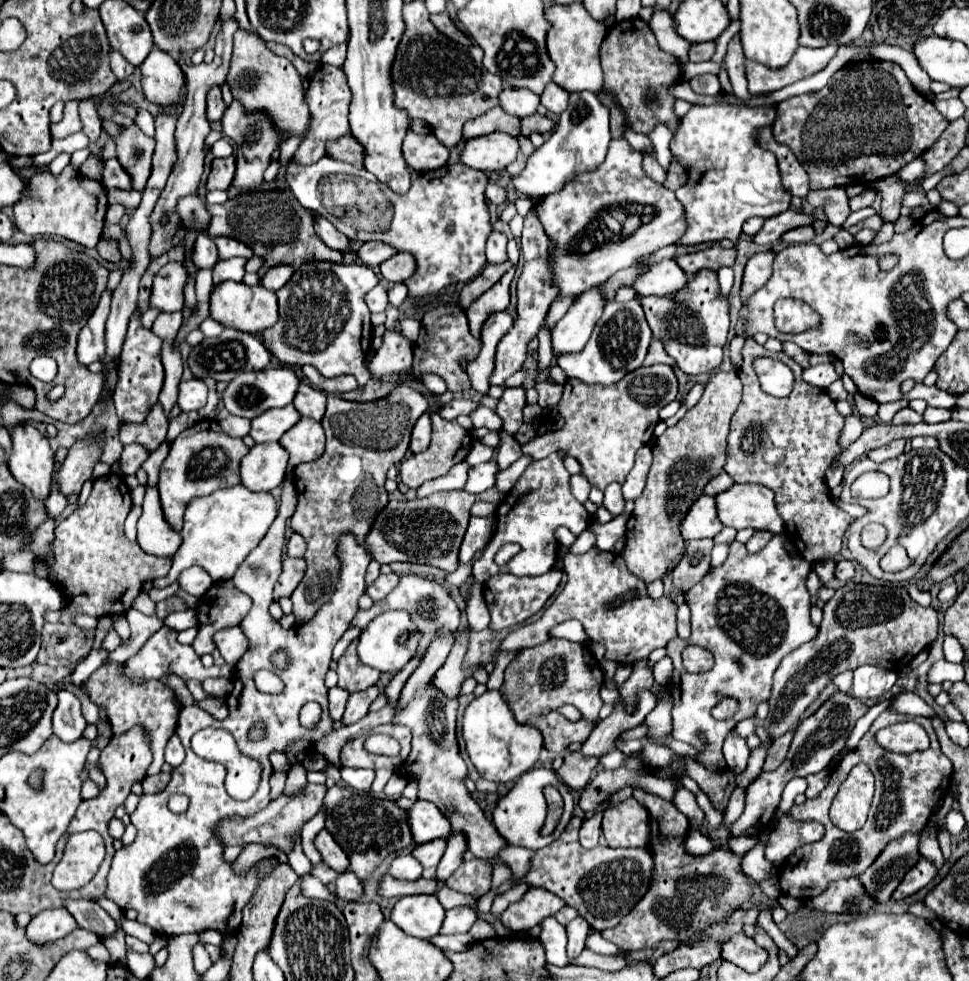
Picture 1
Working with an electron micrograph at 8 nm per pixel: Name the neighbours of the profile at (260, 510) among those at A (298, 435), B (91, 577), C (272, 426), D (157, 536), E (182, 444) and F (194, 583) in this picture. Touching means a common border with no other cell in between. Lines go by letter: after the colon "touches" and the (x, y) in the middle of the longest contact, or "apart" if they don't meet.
A: apart
B: touches (168, 571)
C: apart
D: touches (180, 544)
E: touches (202, 495)
F: touches (199, 567)

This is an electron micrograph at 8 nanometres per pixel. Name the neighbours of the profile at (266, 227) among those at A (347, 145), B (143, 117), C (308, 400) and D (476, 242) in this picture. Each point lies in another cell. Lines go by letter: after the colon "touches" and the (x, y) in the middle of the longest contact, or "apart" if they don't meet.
A: apart
B: apart
C: apart
D: touches (298, 200)

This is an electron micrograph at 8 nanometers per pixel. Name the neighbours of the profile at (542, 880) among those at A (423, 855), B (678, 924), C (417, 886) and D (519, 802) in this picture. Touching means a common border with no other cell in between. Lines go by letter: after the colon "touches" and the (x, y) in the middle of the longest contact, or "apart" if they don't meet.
A: apart
B: touches (642, 897)
C: apart
D: touches (558, 835)

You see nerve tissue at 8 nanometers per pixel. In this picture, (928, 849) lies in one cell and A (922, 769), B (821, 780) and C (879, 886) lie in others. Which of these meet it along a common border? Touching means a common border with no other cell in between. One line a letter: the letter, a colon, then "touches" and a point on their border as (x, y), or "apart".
A: touches (924, 826)
B: apart
C: touches (918, 843)

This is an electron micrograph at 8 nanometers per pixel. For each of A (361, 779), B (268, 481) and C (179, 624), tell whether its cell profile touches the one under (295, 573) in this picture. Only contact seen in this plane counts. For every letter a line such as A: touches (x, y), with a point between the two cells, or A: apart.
A: apart
B: apart
C: apart

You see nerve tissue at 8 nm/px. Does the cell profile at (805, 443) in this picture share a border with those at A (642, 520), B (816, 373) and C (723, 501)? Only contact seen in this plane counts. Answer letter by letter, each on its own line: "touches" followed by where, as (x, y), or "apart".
A: touches (729, 425)
B: touches (811, 384)
C: touches (773, 498)

